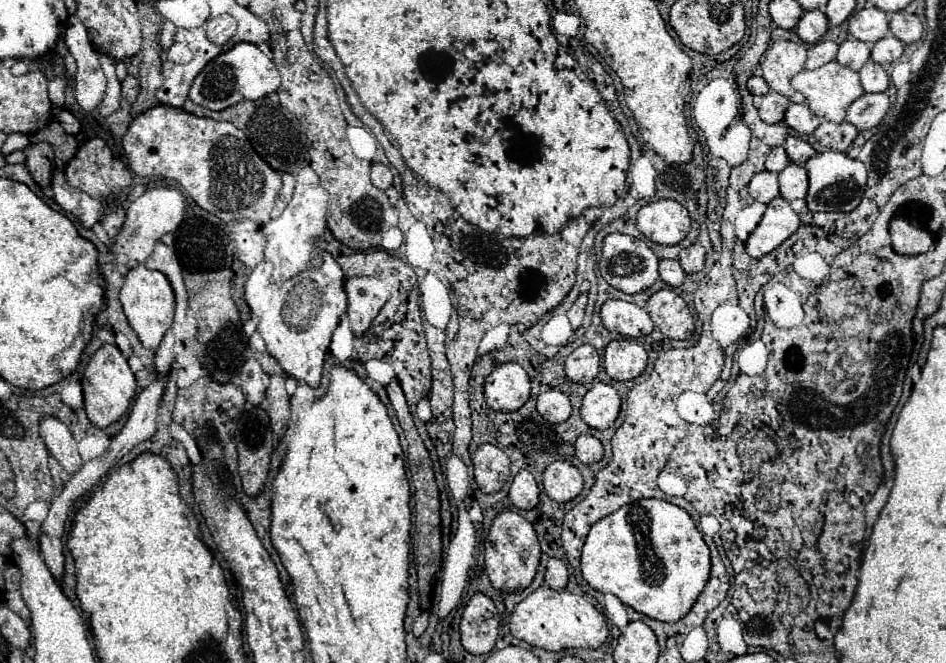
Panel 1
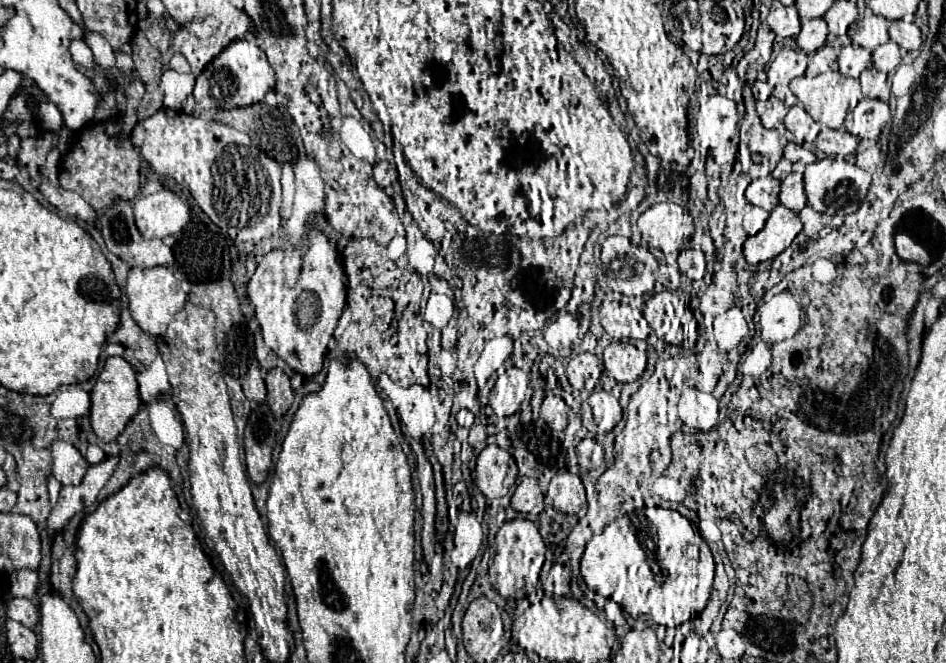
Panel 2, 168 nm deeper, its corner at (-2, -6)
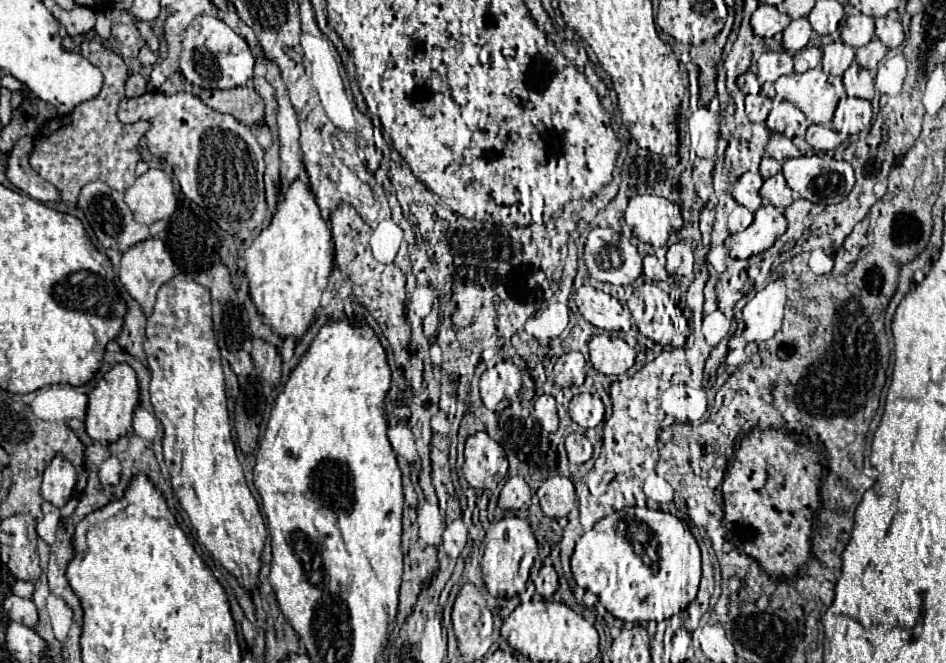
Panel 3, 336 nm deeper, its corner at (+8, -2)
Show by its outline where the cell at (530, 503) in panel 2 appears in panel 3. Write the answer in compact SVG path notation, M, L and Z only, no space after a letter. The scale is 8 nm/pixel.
M513 476L505 482L501 496L499 496L499 508L503 510L527 510L531 506L531 490L527 482L521 476Z

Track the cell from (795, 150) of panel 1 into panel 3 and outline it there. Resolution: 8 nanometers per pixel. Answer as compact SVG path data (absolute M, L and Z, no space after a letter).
M773 134L769 144L767 144L767 154L779 162L785 162L789 158L795 158L795 156L801 156L801 152L797 150L797 146L789 140L789 138L783 138L783 134Z

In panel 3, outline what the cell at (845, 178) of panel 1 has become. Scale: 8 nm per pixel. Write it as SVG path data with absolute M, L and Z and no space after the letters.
M799 156L799 158L789 158L783 164L783 176L793 192L797 192L801 198L815 202L815 204L839 204L855 186L855 172L851 164L845 160L835 160L833 156Z

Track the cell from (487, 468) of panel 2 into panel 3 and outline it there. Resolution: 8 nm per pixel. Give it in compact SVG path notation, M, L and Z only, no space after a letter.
M477 432L465 444L465 480L473 488L491 490L505 478L508 471L505 450L485 432Z

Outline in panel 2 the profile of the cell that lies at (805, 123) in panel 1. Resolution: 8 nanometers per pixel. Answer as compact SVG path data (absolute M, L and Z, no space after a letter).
M795 104L795 106L789 108L787 116L783 118L783 124L793 134L795 144L813 142L817 138L817 134L819 134L819 124L799 104Z

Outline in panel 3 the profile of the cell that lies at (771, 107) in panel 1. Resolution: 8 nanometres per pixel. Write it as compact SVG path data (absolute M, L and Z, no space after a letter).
M763 93L747 95L745 98L745 111L751 122L764 123L771 108L772 100Z

